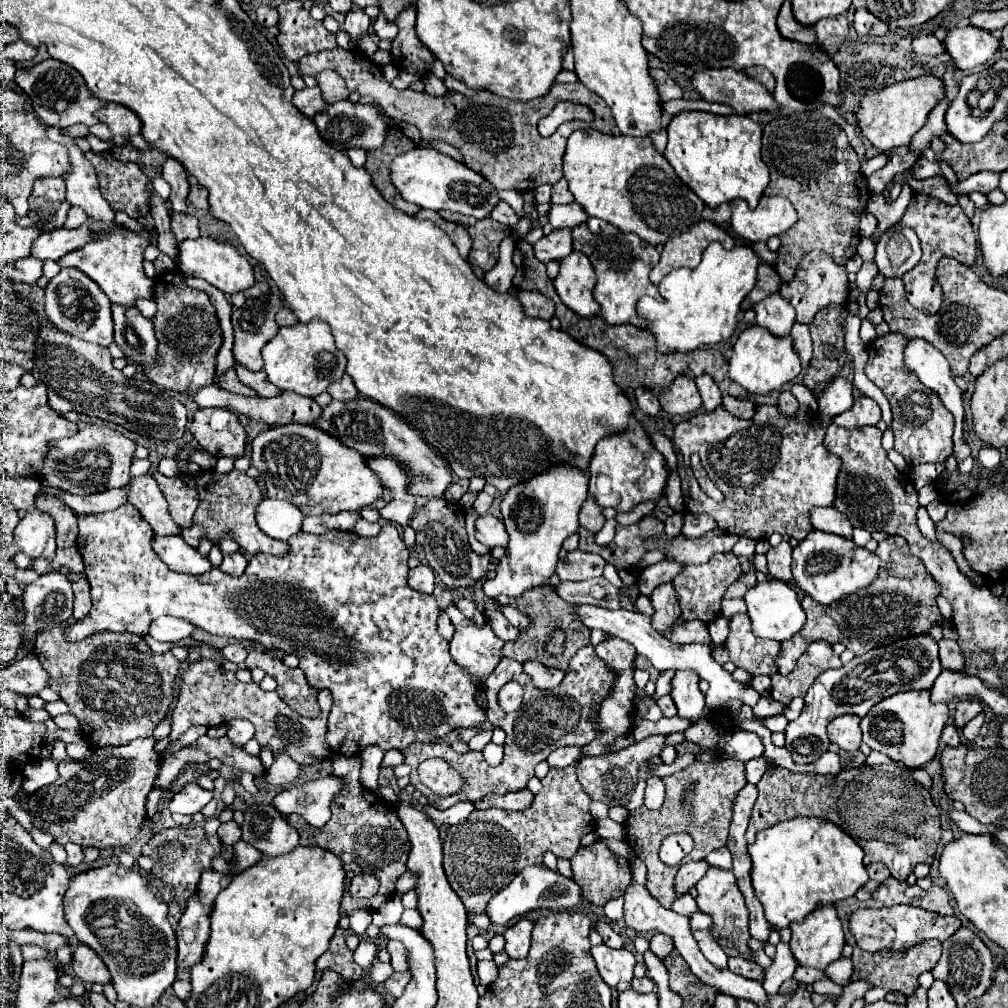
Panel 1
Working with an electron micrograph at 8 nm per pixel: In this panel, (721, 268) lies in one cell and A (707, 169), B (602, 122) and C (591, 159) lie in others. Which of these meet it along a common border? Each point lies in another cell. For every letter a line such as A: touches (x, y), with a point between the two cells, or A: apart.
A: apart
B: apart
C: apart

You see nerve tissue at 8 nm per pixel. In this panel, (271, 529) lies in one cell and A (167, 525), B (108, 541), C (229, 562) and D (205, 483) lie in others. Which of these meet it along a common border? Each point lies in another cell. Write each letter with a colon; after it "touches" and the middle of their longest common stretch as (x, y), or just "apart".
A: apart
B: touches (293, 535)
C: apart
D: touches (261, 529)

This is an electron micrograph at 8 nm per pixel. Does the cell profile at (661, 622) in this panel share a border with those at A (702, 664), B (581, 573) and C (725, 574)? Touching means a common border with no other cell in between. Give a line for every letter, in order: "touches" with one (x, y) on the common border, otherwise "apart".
A: touches (653, 627)
B: apart
C: touches (677, 599)

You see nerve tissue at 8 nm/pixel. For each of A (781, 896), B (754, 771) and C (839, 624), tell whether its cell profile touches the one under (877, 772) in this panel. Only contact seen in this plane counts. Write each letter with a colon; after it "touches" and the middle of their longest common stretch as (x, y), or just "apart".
A: touches (821, 819)
B: touches (764, 773)
C: apart

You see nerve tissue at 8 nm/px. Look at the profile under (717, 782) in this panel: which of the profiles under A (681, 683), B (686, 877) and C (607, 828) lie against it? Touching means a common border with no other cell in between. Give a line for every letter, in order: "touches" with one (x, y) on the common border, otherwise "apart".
A: apart
B: touches (674, 883)
C: touches (625, 832)

